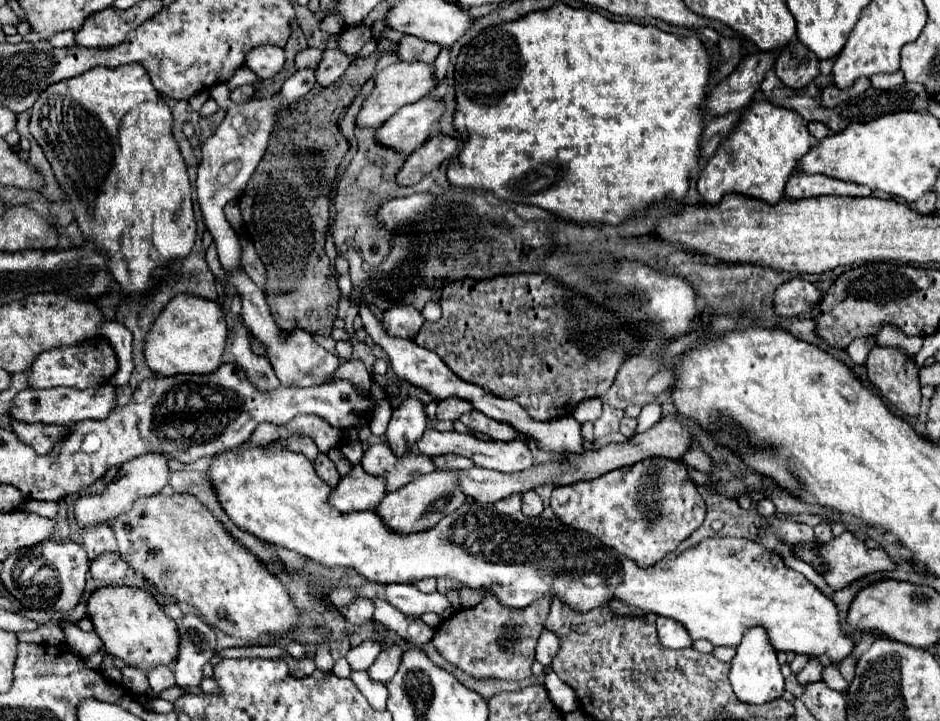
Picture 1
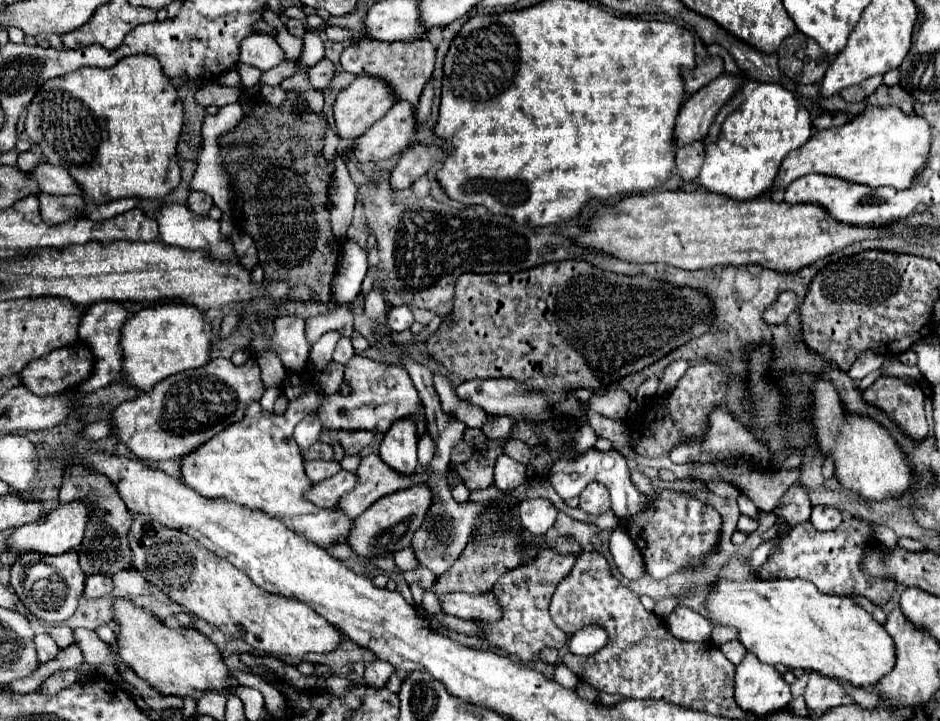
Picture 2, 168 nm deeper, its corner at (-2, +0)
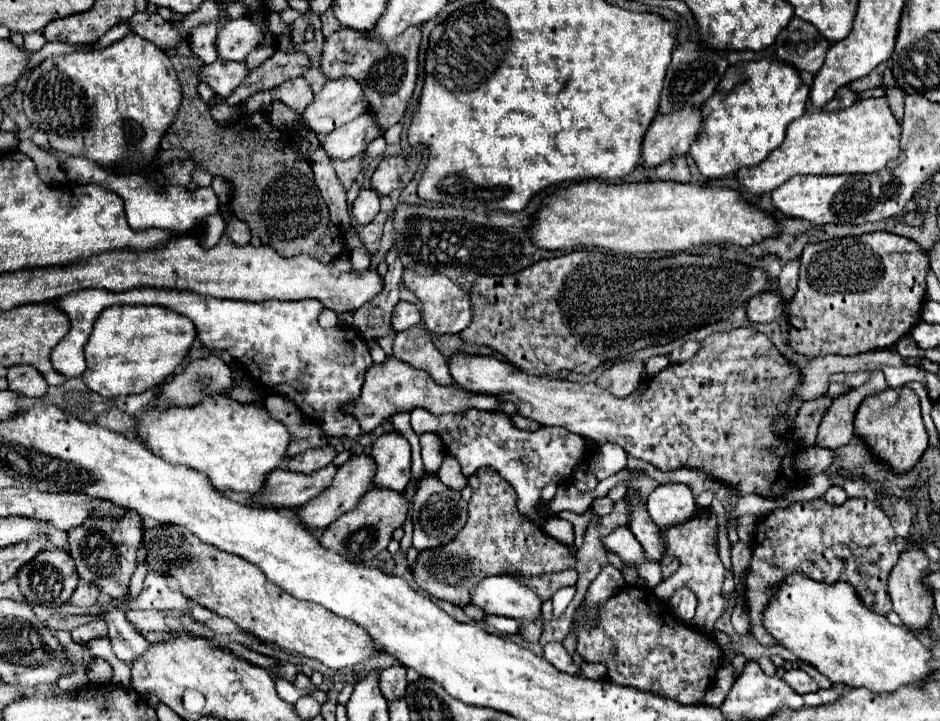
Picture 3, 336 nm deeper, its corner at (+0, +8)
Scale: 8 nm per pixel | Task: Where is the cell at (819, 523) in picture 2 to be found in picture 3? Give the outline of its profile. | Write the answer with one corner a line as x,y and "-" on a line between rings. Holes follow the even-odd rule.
831,486
831,488
827,490
827,494
823,496
823,500
829,502
829,504
835,504
835,506
841,506
841,504
847,500
847,496
845,496
845,492
843,492
841,488

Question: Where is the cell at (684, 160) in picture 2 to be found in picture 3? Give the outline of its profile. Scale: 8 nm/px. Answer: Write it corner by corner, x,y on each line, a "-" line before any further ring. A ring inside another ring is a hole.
675,156
667,164
659,164
655,168
655,176
659,180
673,180
673,182
689,182
691,180
691,170
687,164
685,156

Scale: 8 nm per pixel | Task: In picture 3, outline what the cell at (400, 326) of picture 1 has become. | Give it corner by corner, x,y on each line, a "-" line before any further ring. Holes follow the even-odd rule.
397,302
391,322
393,322
393,328
397,332
401,332
401,330
407,330
409,326
419,324
421,322
421,312
411,302

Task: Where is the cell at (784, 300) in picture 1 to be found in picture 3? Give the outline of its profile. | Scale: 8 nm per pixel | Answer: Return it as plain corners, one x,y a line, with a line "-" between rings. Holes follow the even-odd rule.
773,290
759,292
747,304
747,316
753,322
761,322
761,324
773,322
779,320
781,314
783,314
783,298

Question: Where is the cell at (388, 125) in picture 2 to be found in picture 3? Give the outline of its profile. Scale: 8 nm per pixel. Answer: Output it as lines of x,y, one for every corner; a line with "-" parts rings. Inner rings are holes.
363,114
355,118
351,124
345,124
343,128
337,128
335,132
329,132
325,140
321,138
321,144
325,152
331,158
337,160
349,160
353,156
359,156
367,150
367,146
383,136
383,128
375,114

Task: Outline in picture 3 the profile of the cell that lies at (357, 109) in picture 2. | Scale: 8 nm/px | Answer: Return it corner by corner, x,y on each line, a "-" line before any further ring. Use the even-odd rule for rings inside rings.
337,78
329,80
323,90
315,94
315,100
305,110
303,118
313,132
329,134
365,112
369,112
369,106
363,86
353,78

